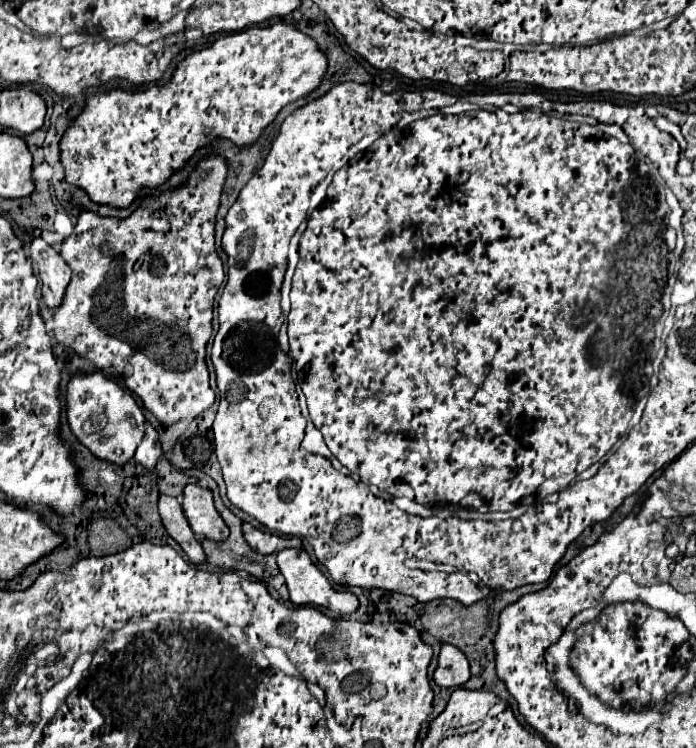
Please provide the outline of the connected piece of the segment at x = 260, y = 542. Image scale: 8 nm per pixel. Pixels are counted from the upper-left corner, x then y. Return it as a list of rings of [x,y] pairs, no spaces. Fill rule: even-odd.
[[[243,523],[243,537],[261,555],[277,553],[277,551],[283,551],[283,549],[289,549],[289,547],[301,547],[299,537],[273,535],[269,531],[261,531],[261,529],[253,527],[251,523]]]

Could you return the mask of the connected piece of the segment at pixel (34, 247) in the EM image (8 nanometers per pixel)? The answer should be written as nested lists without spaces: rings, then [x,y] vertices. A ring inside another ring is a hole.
[[[39,237],[31,243],[31,259],[39,269],[45,303],[51,309],[59,307],[65,297],[65,289],[71,281],[71,273],[73,273],[71,267],[61,259],[59,251],[55,251],[51,245],[47,245]]]

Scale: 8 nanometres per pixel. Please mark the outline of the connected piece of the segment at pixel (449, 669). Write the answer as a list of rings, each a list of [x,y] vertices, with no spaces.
[[[447,643],[441,645],[439,665],[433,673],[435,683],[445,689],[457,689],[465,685],[469,677],[471,677],[471,671],[469,671],[467,657],[453,645],[447,645]]]

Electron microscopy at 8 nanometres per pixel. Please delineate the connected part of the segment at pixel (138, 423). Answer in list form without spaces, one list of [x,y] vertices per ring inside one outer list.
[[[77,373],[67,383],[67,419],[73,435],[85,445],[95,457],[123,465],[133,457],[137,443],[143,437],[145,415],[133,395],[121,389],[115,381],[107,379],[103,373]]]

